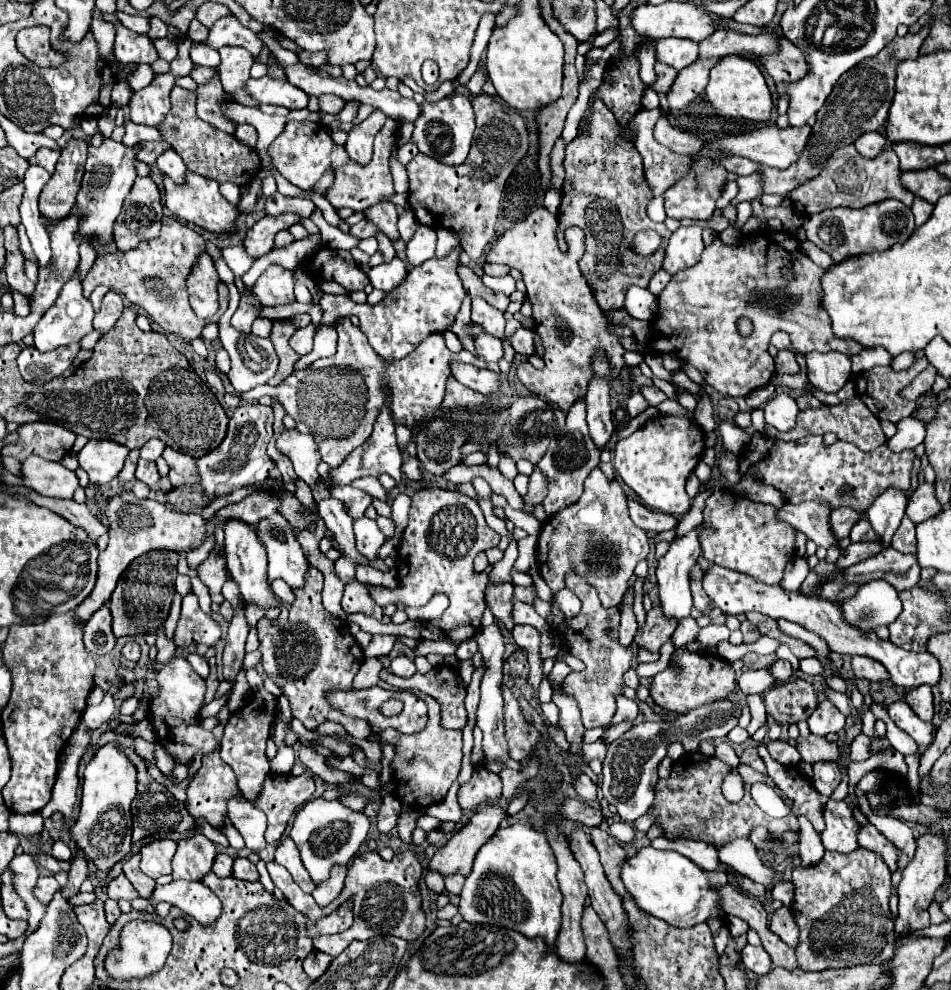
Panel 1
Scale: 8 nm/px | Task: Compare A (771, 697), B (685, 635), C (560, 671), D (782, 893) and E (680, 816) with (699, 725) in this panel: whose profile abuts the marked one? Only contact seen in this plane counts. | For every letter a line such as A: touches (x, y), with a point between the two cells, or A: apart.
A: apart
B: apart
C: apart
D: apart
E: touches (654, 794)

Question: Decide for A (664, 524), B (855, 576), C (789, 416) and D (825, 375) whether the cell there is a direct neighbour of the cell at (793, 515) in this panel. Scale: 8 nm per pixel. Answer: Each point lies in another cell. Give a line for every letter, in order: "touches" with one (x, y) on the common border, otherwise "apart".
A: apart
B: apart
C: apart
D: apart

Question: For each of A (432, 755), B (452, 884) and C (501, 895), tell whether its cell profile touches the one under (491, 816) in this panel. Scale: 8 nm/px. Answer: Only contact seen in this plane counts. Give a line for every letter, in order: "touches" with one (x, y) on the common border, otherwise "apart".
A: apart
B: touches (454, 874)
C: touches (480, 848)

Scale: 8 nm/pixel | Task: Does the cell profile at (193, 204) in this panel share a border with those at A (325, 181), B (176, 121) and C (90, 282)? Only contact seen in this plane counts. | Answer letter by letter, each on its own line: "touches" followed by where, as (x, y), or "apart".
A: apart
B: touches (203, 176)
C: touches (177, 217)

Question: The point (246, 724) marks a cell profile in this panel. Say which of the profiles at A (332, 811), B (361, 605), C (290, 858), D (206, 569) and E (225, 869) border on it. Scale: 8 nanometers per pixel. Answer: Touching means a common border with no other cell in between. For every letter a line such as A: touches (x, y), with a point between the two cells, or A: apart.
A: apart
B: apart
C: apart
D: apart
E: apart

